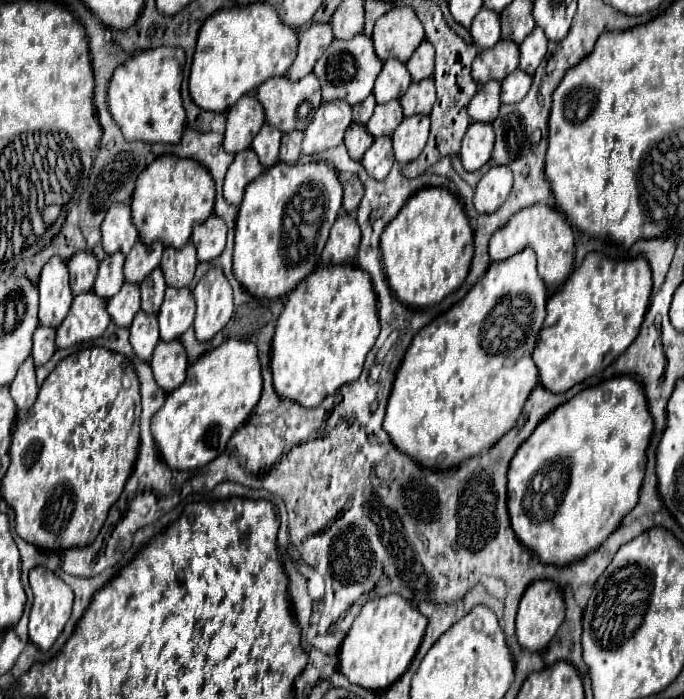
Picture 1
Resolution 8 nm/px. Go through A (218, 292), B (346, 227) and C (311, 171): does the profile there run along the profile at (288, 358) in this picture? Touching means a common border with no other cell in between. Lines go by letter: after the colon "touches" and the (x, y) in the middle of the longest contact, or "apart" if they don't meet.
A: apart
B: touches (338, 263)
C: touches (303, 279)

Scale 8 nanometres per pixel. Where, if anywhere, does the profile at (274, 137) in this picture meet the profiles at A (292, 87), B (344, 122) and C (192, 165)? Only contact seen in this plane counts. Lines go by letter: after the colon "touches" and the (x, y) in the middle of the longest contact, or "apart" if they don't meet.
A: touches (274, 126)
B: apart
C: apart

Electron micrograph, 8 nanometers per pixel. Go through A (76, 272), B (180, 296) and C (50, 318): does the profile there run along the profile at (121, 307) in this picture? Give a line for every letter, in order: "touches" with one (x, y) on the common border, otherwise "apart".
A: apart
B: apart
C: apart

